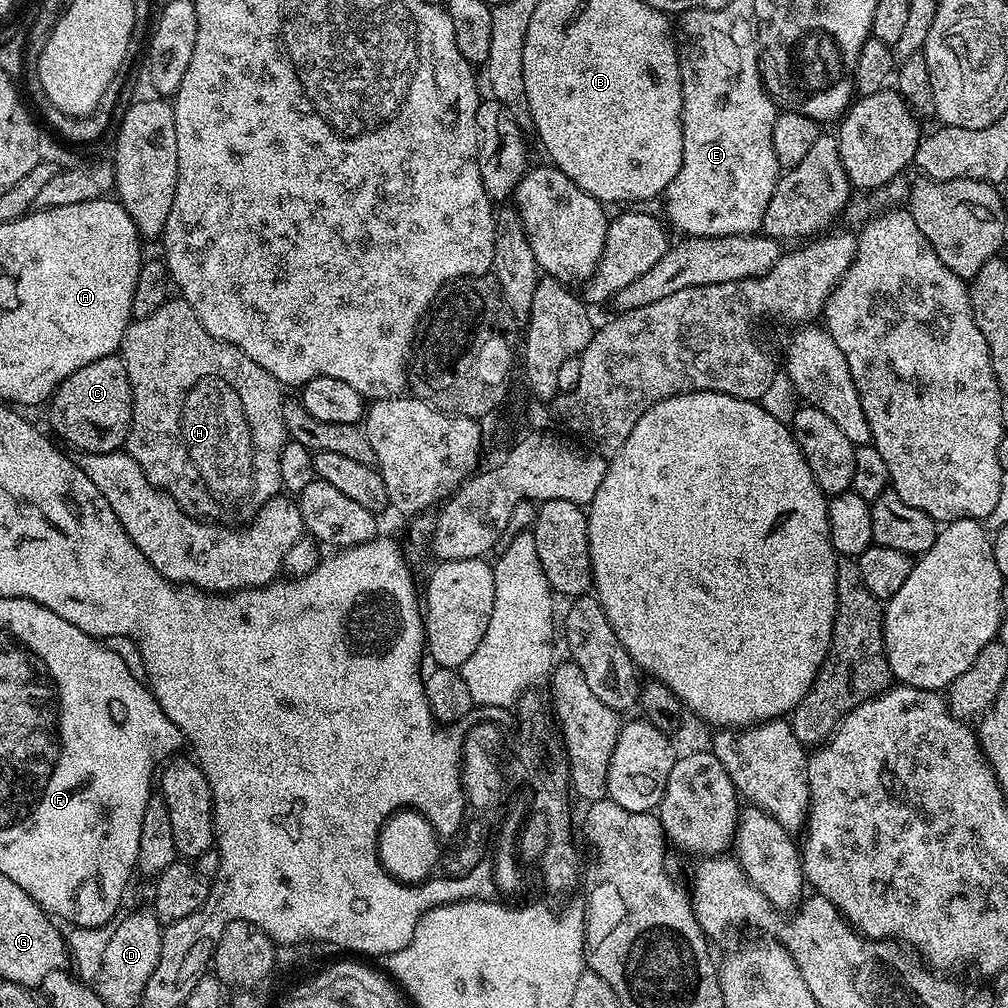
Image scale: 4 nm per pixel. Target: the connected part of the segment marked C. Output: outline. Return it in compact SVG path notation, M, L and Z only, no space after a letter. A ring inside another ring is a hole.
M119 355L107 356L90 362L90 366L82 366L82 370L74 370L53 392L47 408L53 430L69 449L94 454L123 449L132 424L132 387L123 360Z

